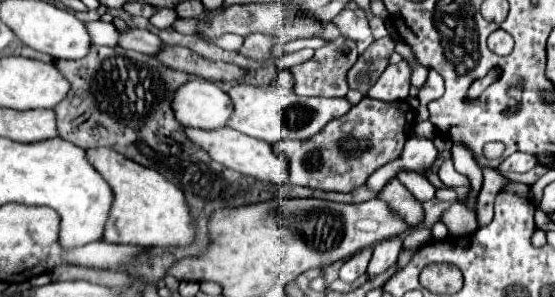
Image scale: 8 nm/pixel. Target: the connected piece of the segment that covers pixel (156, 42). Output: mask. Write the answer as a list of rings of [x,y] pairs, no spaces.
[[[124,29],[124,31],[120,31],[118,47],[154,55],[156,51],[162,49],[162,41],[158,39],[158,35],[150,33],[148,29]]]

